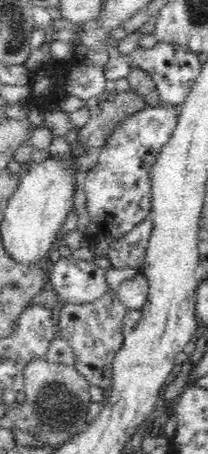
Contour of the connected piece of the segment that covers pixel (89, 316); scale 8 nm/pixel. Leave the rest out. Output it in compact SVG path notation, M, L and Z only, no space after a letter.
M106 291L98 300L86 304L67 304L60 307L60 336L72 348L75 363L73 367L88 382L88 385L107 390L113 384L113 360L123 345L123 318L128 312L120 302L116 291Z

